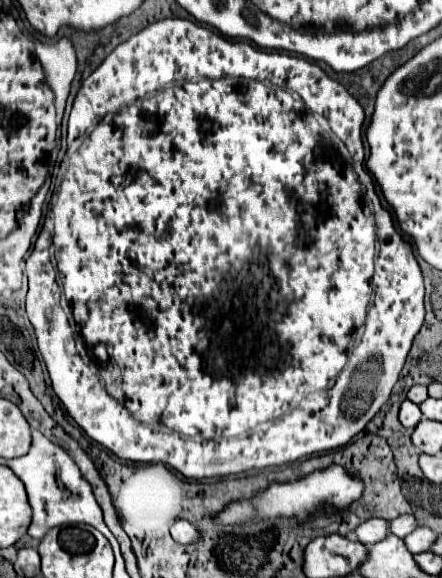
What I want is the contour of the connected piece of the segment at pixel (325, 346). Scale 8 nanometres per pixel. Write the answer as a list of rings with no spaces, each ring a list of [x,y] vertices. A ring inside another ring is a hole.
[[[165,18],[133,34],[81,84],[67,129],[67,145],[69,151],[74,152],[69,156],[69,168],[57,192],[59,204],[53,208],[57,265],[50,259],[52,230],[44,225],[35,250],[27,258],[27,316],[35,328],[39,352],[57,398],[91,440],[99,442],[121,460],[161,462],[185,478],[227,478],[249,470],[293,464],[303,456],[341,448],[381,410],[399,380],[411,342],[423,326],[425,286],[411,244],[397,232],[391,212],[381,204],[373,188],[373,178],[365,168],[361,140],[363,122],[365,112],[361,104],[317,64],[283,52],[259,50],[249,42],[223,38],[183,18]],[[89,121],[101,122],[101,126],[93,126],[85,137],[78,137],[78,122],[82,128],[84,124],[88,126]]]

